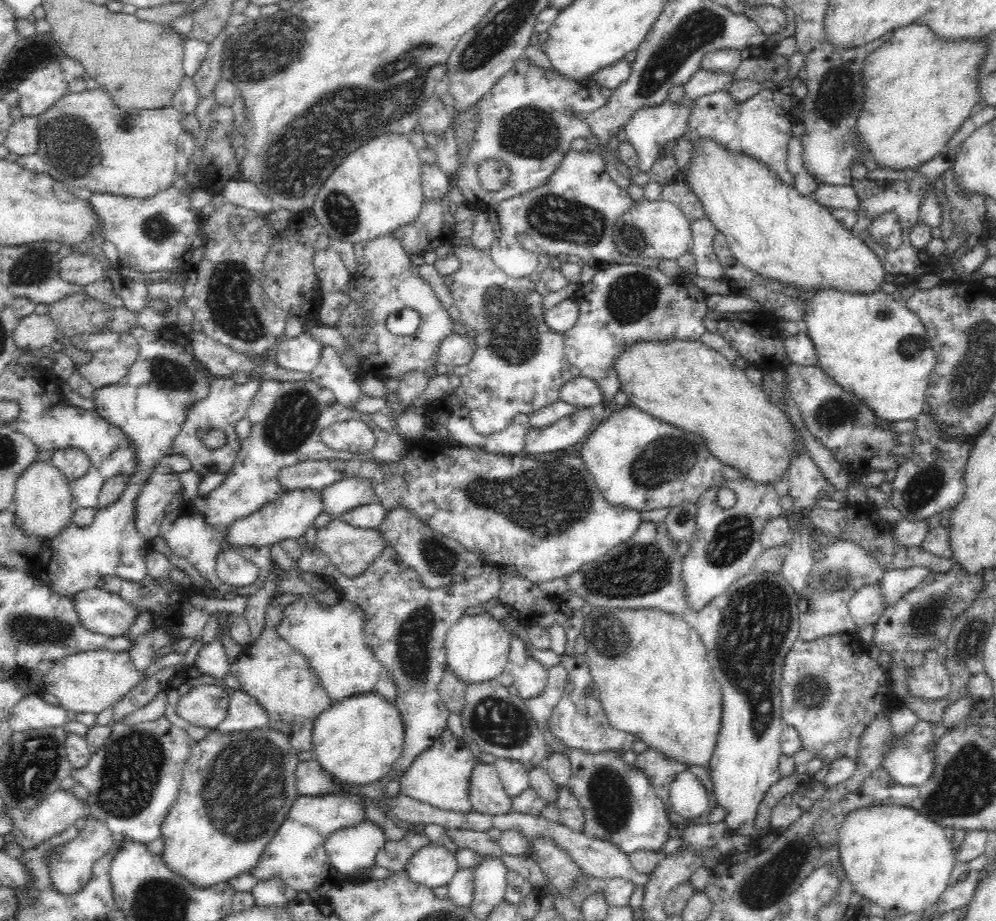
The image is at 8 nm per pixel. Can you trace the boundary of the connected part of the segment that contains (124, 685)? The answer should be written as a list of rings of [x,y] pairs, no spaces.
[[[91,650],[68,655],[55,661],[50,671],[42,676],[41,685],[43,692],[54,695],[59,701],[58,705],[67,711],[99,713],[104,709],[109,709],[112,704],[117,703],[131,688],[143,680],[144,673],[134,669],[128,651]]]

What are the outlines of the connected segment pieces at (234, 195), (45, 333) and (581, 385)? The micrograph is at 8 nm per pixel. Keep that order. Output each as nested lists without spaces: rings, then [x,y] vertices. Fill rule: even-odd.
[[[232,176],[222,188],[226,202],[242,206],[256,213],[268,215],[274,210],[272,201],[255,184],[244,180],[242,176]]]
[[[35,312],[19,320],[13,338],[17,349],[41,349],[57,340],[58,329],[49,314]]]
[[[578,375],[560,386],[558,399],[576,408],[592,408],[600,405],[602,393],[592,379]]]

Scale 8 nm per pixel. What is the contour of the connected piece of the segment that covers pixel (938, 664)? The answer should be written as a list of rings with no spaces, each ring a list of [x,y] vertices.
[[[926,651],[920,667],[907,671],[910,694],[924,700],[940,700],[951,691],[951,678],[936,651]]]

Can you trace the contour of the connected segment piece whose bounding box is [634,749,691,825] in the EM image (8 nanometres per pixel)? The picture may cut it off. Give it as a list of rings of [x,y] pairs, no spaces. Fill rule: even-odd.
[[[647,749],[642,754],[638,754],[634,766],[636,769],[640,769],[650,779],[652,787],[655,789],[655,794],[665,804],[667,818],[673,825],[686,824],[684,818],[673,812],[669,797],[670,788],[672,788],[672,782],[674,782],[676,774],[685,772],[687,766],[690,770],[690,765],[684,765],[684,762],[670,759],[662,754],[662,751],[658,752],[658,750],[654,749]]]

